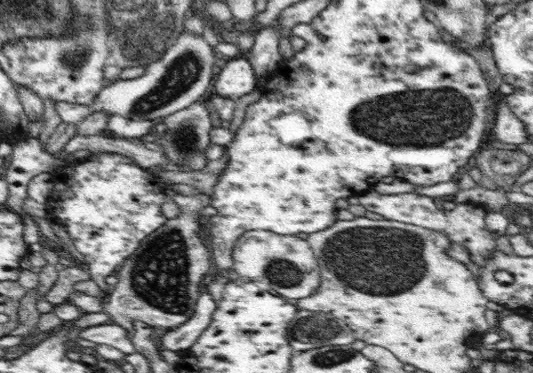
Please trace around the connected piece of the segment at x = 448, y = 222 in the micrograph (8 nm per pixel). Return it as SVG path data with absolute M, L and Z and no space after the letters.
M373 189L357 195L355 200L368 211L382 215L384 219L446 234L451 243L461 243L467 247L471 261L479 267L485 264L487 257L491 256L496 249L496 238L486 230L484 218L487 211L482 204L476 202L457 203L453 210L441 210L434 204L433 198L426 195L416 194L416 192L387 195L380 194Z

